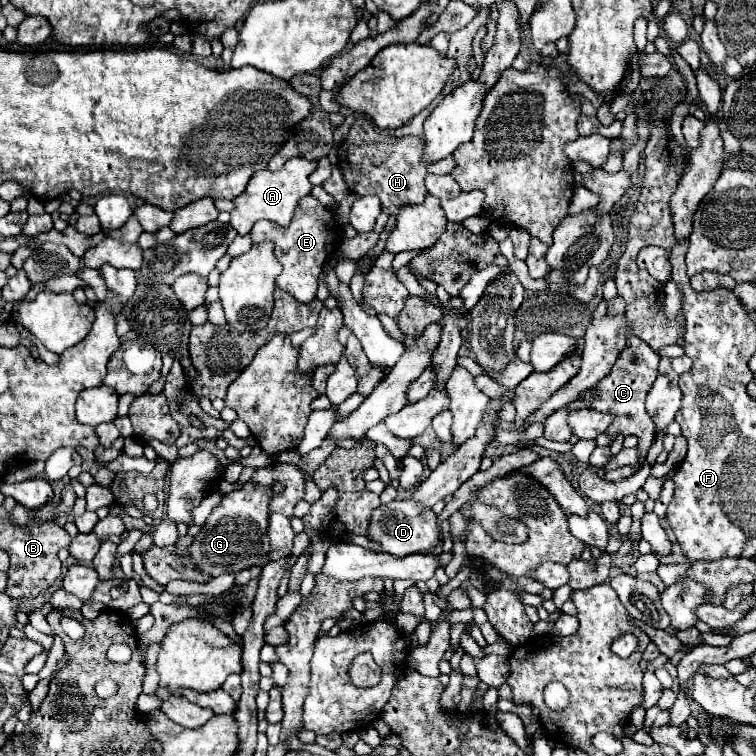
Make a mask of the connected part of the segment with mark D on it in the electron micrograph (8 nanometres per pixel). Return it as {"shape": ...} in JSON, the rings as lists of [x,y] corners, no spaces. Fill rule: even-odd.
{"shape":[[[394,500],[386,506],[378,506],[374,510],[374,516],[370,520],[370,540],[380,542],[382,552],[388,552],[392,556],[408,556],[414,552],[426,552],[436,548],[440,540],[440,526],[434,512],[422,512],[412,500]]]}

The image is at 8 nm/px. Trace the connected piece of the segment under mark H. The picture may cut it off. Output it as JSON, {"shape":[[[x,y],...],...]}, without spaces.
{"shape":[[[360,118],[348,138],[338,148],[338,154],[342,154],[342,174],[348,184],[348,188],[354,194],[366,196],[378,196],[382,202],[382,210],[388,214],[398,214],[402,204],[422,204],[426,198],[426,186],[424,178],[432,172],[436,174],[450,174],[454,170],[454,156],[440,160],[438,164],[422,164],[422,148],[424,138],[406,136],[406,138],[388,138],[380,136],[378,142],[368,142],[368,130],[372,130],[372,122],[366,118]]]}

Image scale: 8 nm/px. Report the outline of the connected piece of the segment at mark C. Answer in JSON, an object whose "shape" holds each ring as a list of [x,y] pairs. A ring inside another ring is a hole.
{"shape":[[[628,334],[628,346],[624,348],[624,352],[618,356],[616,364],[612,366],[612,372],[598,384],[598,400],[592,404],[594,410],[604,410],[604,412],[612,412],[614,414],[614,422],[610,424],[608,432],[614,436],[618,432],[622,432],[624,436],[628,434],[634,434],[638,438],[638,465],[637,466],[625,466],[605,474],[605,479],[608,481],[617,481],[620,478],[626,478],[626,476],[632,476],[642,466],[647,458],[648,450],[654,442],[654,422],[650,420],[650,416],[646,414],[646,408],[644,408],[644,400],[646,400],[646,394],[648,390],[652,388],[654,384],[654,376],[656,376],[656,368],[658,368],[658,362],[660,362],[660,356],[646,344],[642,342],[640,338],[636,338],[634,334]]]}

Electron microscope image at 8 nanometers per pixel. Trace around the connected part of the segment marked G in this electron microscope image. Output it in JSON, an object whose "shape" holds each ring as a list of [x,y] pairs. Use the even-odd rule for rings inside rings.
{"shape":[[[252,482],[244,484],[242,490],[230,492],[224,496],[220,506],[216,506],[202,526],[200,534],[194,538],[188,556],[196,562],[198,570],[208,572],[212,576],[220,576],[224,572],[240,572],[252,566],[268,564],[270,542],[266,536],[268,530],[268,504],[270,504],[270,488],[254,486]]]}

